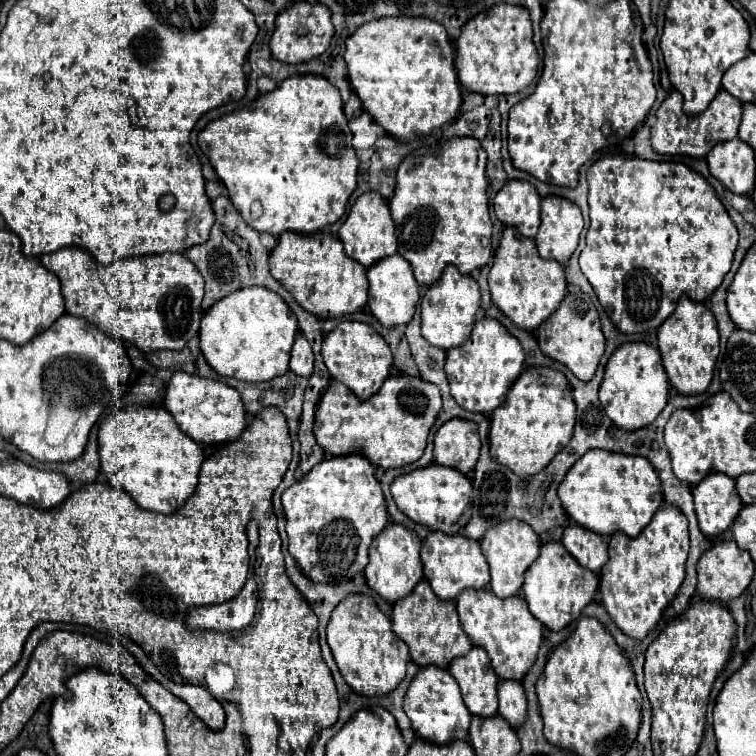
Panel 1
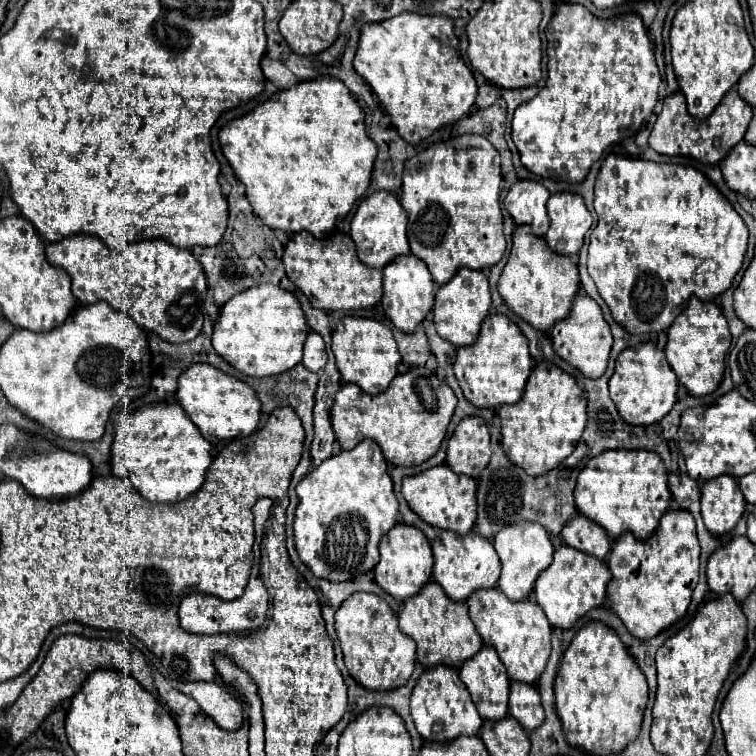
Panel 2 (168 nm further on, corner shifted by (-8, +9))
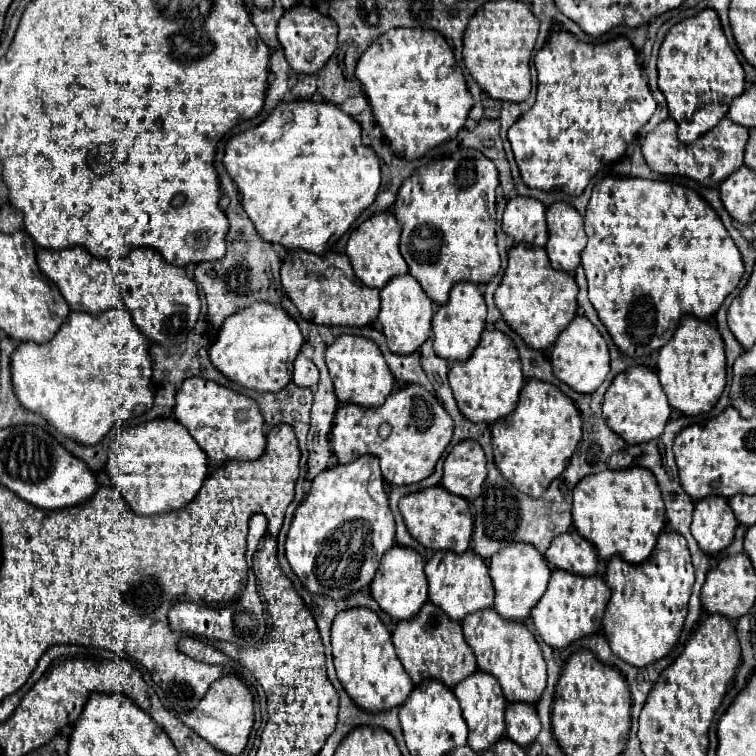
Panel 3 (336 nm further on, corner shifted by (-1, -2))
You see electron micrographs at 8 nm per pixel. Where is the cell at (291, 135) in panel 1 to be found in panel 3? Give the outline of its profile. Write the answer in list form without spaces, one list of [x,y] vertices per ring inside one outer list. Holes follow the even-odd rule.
[[[292,100],[292,102],[280,102],[270,116],[256,128],[246,130],[242,134],[236,134],[228,144],[226,144],[226,154],[224,154],[224,166],[230,174],[230,178],[236,182],[240,196],[242,196],[242,206],[246,210],[246,214],[250,216],[250,220],[254,222],[258,234],[266,240],[266,242],[276,242],[282,244],[288,250],[306,250],[306,252],[314,252],[314,254],[324,254],[328,248],[328,240],[332,236],[342,236],[344,232],[348,232],[348,228],[354,224],[354,220],[362,214],[362,210],[366,210],[374,200],[376,200],[376,192],[380,186],[380,162],[378,156],[374,154],[374,150],[370,146],[362,144],[362,128],[360,124],[344,114],[338,106],[330,104],[330,102],[308,102],[308,100]]]

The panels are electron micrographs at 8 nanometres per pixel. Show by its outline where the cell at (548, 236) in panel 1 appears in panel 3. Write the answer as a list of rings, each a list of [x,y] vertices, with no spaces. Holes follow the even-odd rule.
[[[556,202],[546,210],[550,240],[546,252],[554,270],[574,272],[580,266],[580,254],[586,248],[582,216],[568,202]]]

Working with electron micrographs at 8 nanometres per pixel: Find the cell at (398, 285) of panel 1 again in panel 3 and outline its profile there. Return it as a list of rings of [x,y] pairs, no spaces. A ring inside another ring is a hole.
[[[410,274],[392,278],[380,290],[380,298],[382,298],[382,310],[380,310],[378,320],[382,324],[382,330],[384,330],[386,338],[388,338],[390,352],[400,354],[400,356],[414,354],[430,336],[432,316],[434,316],[432,300],[424,294],[424,290],[420,288],[418,280],[414,280]]]

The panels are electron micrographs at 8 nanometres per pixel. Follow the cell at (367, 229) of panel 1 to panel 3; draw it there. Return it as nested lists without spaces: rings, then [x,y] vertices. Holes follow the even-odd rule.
[[[380,212],[372,218],[368,218],[366,222],[362,222],[352,234],[350,234],[350,240],[348,240],[348,246],[346,246],[346,254],[352,262],[352,268],[356,272],[356,276],[368,286],[368,288],[378,288],[382,290],[384,284],[388,280],[392,280],[394,276],[402,276],[402,274],[408,274],[408,266],[400,254],[400,224],[398,220],[390,214],[390,212]]]

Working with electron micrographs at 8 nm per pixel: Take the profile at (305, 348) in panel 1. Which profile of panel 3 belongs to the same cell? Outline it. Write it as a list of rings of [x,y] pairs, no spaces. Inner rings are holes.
[[[300,354],[296,358],[296,364],[294,364],[294,380],[292,382],[298,384],[298,386],[302,386],[302,388],[312,388],[314,384],[318,384],[318,368],[304,354]]]

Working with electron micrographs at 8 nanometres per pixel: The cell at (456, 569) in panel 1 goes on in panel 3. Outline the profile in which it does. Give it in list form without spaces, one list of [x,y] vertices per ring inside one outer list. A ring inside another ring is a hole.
[[[438,550],[426,562],[426,578],[428,578],[430,602],[440,606],[454,622],[462,622],[468,614],[490,608],[494,602],[494,586],[488,574],[488,566],[472,550],[466,550],[462,554],[456,554],[450,550]]]

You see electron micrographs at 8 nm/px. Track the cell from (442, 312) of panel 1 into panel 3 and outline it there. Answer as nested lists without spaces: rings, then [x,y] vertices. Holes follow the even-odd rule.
[[[458,282],[450,290],[450,300],[440,306],[432,320],[434,332],[434,352],[448,362],[466,362],[480,342],[486,324],[486,302],[476,284]]]

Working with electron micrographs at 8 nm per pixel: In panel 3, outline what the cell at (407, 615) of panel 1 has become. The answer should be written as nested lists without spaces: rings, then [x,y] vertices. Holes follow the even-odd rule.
[[[426,602],[418,616],[412,620],[402,620],[396,624],[392,634],[392,642],[396,648],[396,656],[402,662],[404,670],[418,686],[422,680],[442,680],[448,688],[454,688],[466,676],[470,676],[476,668],[476,658],[462,636],[460,622],[448,620],[448,616],[432,602]]]

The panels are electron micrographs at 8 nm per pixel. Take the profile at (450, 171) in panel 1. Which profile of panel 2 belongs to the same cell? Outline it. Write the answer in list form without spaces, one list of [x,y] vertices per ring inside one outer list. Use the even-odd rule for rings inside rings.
[[[475,133],[447,143],[433,143],[405,161],[399,201],[409,213],[407,239],[411,253],[425,261],[435,283],[447,283],[459,267],[483,269],[503,257],[505,237],[499,185],[499,153],[485,137]]]

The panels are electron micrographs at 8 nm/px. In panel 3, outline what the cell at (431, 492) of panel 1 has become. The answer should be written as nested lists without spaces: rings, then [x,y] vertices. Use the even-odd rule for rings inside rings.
[[[432,486],[416,494],[408,494],[400,500],[400,514],[406,522],[408,532],[416,538],[422,546],[430,550],[452,550],[452,552],[466,552],[472,538],[472,514],[468,502],[460,496],[446,492],[442,486]]]

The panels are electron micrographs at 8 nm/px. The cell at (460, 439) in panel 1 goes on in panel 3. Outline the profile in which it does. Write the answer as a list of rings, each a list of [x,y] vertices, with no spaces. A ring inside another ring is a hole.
[[[464,440],[452,448],[444,462],[442,486],[466,500],[474,500],[482,492],[486,480],[484,452],[476,440]]]

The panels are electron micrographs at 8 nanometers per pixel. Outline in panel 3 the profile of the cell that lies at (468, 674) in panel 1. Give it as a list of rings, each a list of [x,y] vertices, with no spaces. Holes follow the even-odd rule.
[[[474,672],[472,676],[468,676],[466,680],[462,680],[456,688],[454,694],[460,702],[464,720],[468,724],[468,746],[474,748],[474,752],[484,752],[486,748],[494,746],[506,730],[504,724],[504,712],[506,712],[506,698],[502,696],[502,688],[498,684],[498,680],[486,672]]]

